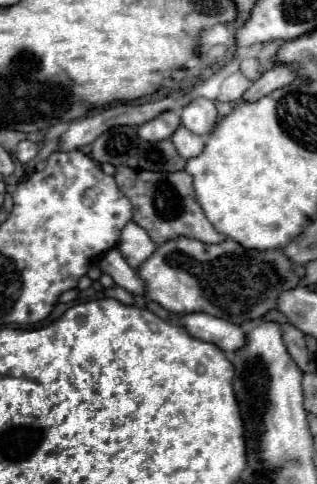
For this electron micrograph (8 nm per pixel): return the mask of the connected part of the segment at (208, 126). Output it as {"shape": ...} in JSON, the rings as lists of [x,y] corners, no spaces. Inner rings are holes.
{"shape":[[[207,98],[191,100],[181,112],[181,124],[199,136],[209,134],[215,122],[217,122],[217,108]]]}

